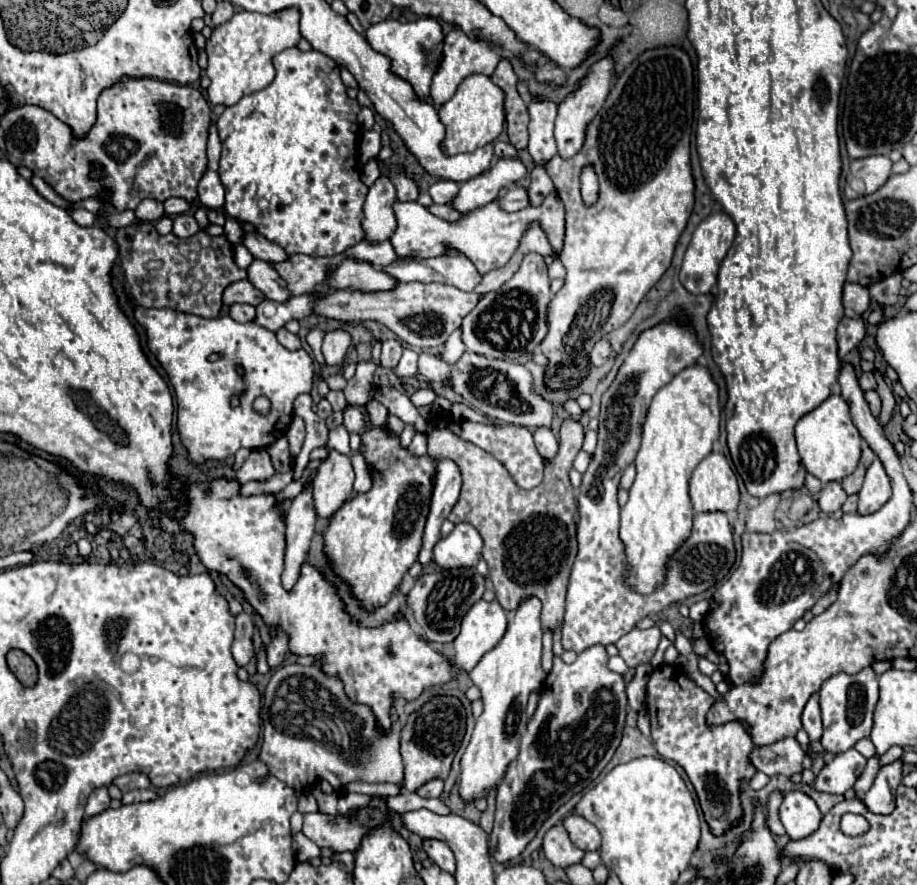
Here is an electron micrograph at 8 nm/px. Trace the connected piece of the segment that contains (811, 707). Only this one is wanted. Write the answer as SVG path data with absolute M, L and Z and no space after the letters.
M813 694L809 698L809 702L805 704L805 710L803 710L803 716L801 716L801 722L803 722L803 728L805 732L809 734L809 740L815 742L815 740L821 740L821 712L819 712L819 696Z

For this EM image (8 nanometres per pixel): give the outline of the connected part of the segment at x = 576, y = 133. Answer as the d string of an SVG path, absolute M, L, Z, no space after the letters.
M603 58L603 60L595 62L591 66L589 74L581 80L581 88L577 92L569 94L565 98L565 102L559 106L559 114L555 120L555 140L557 140L561 158L573 158L575 154L581 152L583 142L585 142L585 130L587 130L589 122L601 110L601 106L609 94L609 88L611 88L611 78L613 78L613 58Z

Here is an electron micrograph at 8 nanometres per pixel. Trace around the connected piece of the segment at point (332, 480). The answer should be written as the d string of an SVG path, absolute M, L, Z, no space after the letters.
M331 450L313 482L313 506L317 518L331 518L351 498L353 480L355 472L349 456Z

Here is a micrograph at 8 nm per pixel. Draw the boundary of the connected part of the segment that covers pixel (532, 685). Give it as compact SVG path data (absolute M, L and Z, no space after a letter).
M529 598L509 616L503 640L467 674L473 684L481 688L485 708L477 718L471 742L461 758L457 788L463 802L487 798L489 790L505 776L507 766L517 758L519 740L527 726L527 698L545 682L545 672L541 668L541 634L541 602L537 598Z

